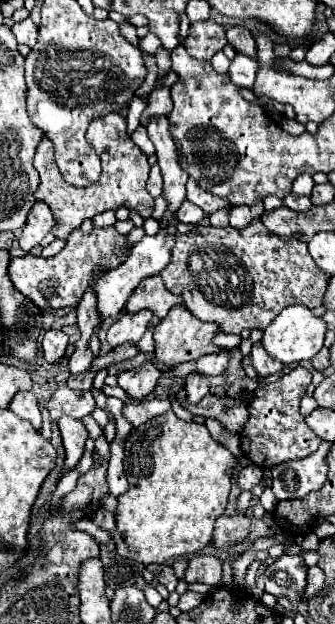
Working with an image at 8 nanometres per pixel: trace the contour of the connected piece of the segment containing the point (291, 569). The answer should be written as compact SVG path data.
M284 554L264 570L264 590L272 596L288 596L296 608L300 602L300 592L306 586L306 570L308 568L304 566L300 556Z

